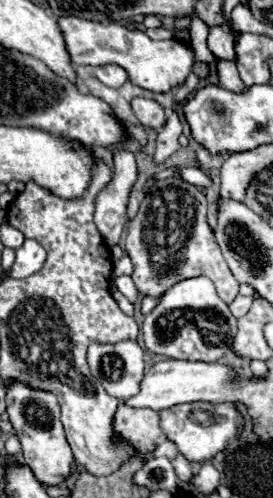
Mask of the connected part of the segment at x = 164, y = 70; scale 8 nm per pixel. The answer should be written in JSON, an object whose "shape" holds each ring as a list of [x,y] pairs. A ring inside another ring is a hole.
{"shape":[[[60,17],[58,27],[64,35],[64,43],[74,65],[120,65],[128,71],[130,81],[142,89],[166,93],[172,89],[172,85],[184,83],[188,73],[196,73],[200,77],[208,75],[208,65],[196,63],[192,47],[176,39],[154,41],[138,29],[126,29],[118,23],[102,25],[98,21],[88,21],[80,17]]]}

